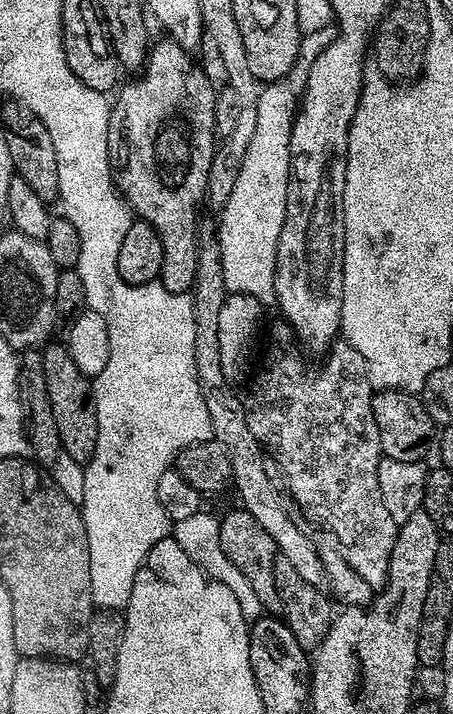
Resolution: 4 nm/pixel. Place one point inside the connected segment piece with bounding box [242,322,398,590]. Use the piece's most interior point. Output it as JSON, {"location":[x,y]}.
{"location":[319,427]}

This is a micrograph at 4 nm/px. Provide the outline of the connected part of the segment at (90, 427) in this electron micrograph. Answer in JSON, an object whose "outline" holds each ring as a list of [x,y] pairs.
{"outline":[[[49,343],[43,349],[44,373],[46,374],[46,390],[54,410],[54,422],[58,422],[60,447],[63,455],[74,462],[86,465],[95,453],[98,444],[98,414],[95,412],[93,381],[70,358],[67,347],[63,343]]]}

